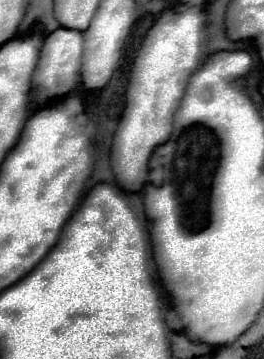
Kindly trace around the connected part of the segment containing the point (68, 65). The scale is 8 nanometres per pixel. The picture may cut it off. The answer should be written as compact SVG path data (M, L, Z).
M59 27L53 33L49 33L45 37L43 43L43 51L39 55L39 63L37 69L33 73L33 87L31 87L31 95L35 99L31 99L31 109L43 107L47 105L51 99L63 97L67 93L71 93L73 89L77 89L79 85L79 67L81 67L81 53L83 53L83 33L77 29L67 29L67 27Z

